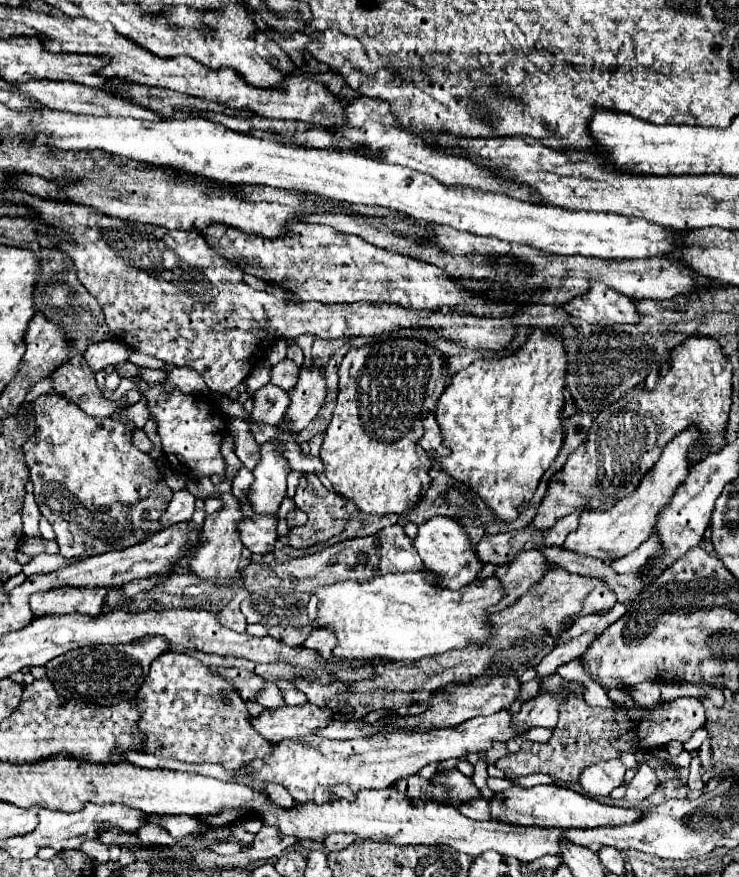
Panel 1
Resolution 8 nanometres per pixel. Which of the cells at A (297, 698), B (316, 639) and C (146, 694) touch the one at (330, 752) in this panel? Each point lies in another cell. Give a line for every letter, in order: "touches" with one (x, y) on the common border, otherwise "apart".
A: apart
B: apart
C: touches (262, 758)

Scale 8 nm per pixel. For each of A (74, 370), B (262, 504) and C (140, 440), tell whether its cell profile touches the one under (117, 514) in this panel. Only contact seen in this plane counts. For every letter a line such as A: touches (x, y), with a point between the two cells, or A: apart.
A: touches (79, 406)
B: apart
C: touches (134, 444)

